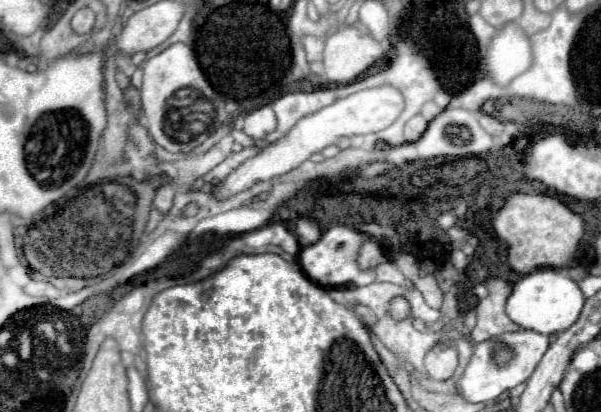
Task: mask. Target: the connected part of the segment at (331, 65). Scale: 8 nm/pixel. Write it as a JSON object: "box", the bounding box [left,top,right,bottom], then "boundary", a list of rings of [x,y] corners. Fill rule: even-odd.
{"box":[325,27,385,83],"boundary":[[[345,27],[325,41],[325,75],[331,83],[351,83],[383,55],[385,49],[369,33],[357,27]]]}

